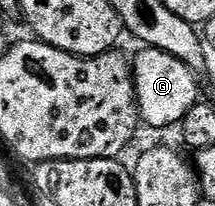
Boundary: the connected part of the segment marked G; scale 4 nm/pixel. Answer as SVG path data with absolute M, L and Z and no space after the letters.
M145 48L142 54L132 59L133 87L137 93L137 112L142 123L145 122L155 129L161 130L164 126L176 127L187 116L191 107L197 105L198 78L194 71L188 70L179 59L162 50Z

